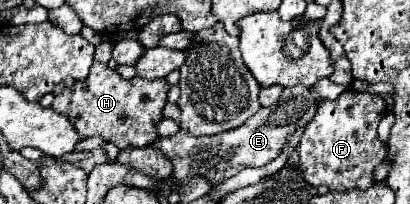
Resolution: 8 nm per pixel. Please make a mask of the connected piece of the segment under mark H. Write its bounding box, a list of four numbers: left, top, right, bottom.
[51,63,169,149]

